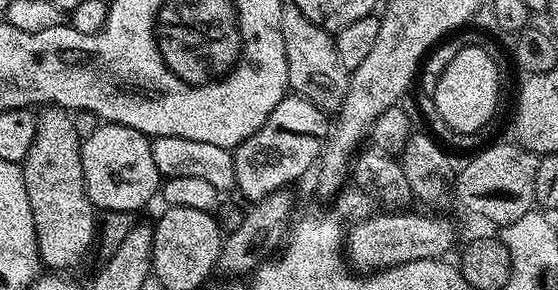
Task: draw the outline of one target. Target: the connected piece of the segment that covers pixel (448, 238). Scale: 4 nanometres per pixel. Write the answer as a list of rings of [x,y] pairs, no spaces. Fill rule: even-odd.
[[[380,211],[377,217],[365,216],[356,230],[346,237],[346,257],[356,271],[379,271],[411,261],[447,258],[456,245],[456,225],[448,217],[427,217],[411,211]]]

